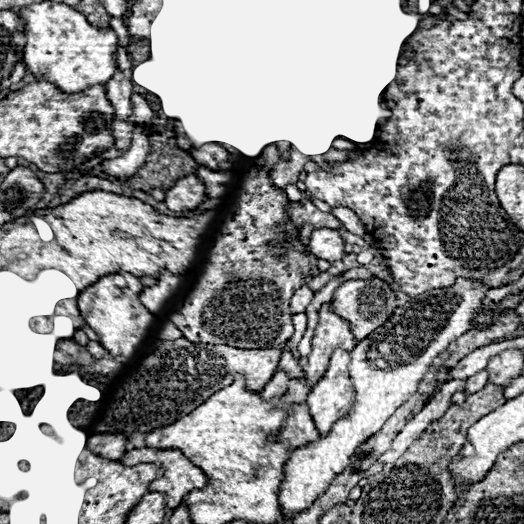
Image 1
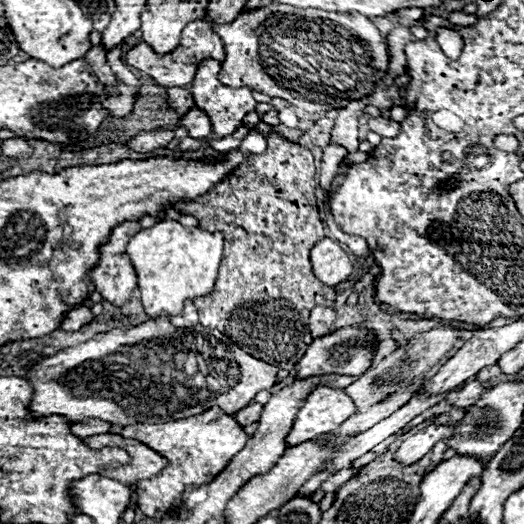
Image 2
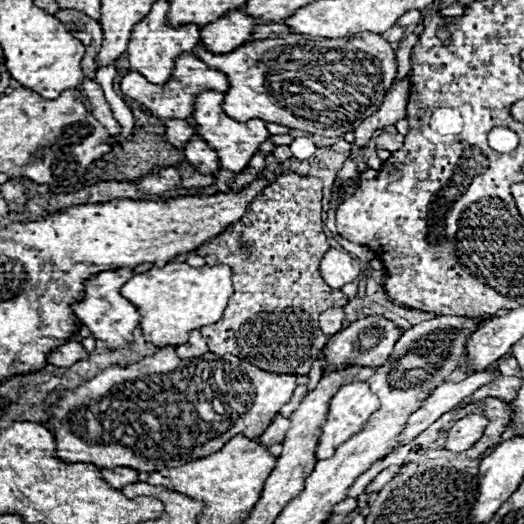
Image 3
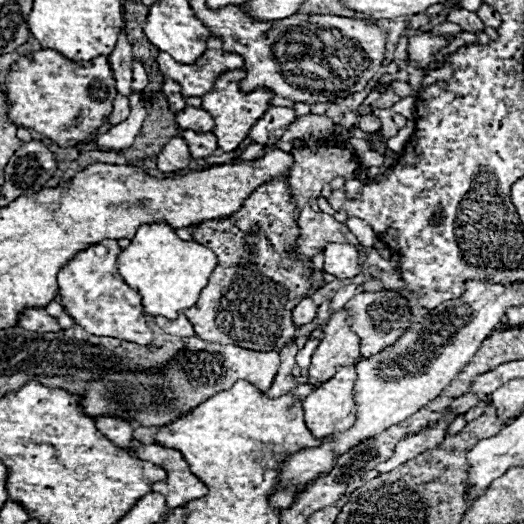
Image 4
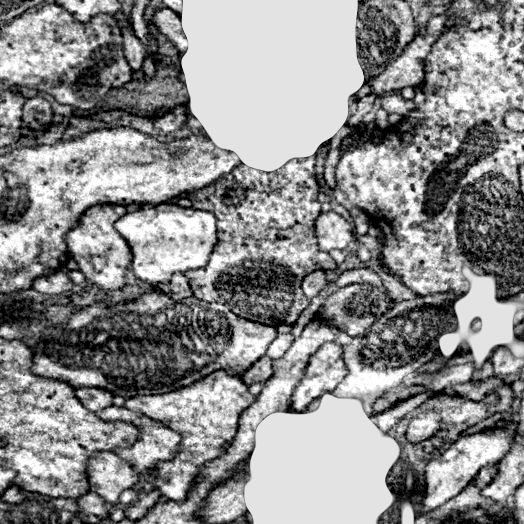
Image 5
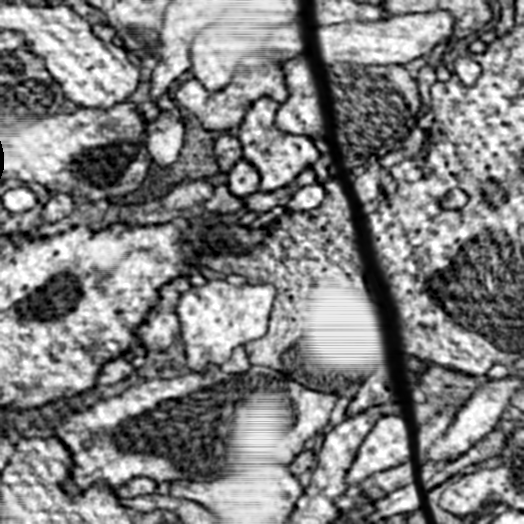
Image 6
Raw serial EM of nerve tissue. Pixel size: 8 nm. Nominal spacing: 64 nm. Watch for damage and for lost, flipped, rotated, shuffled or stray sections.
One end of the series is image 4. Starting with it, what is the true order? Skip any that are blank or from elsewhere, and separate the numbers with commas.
4, 1, 5, 3, 2, 6

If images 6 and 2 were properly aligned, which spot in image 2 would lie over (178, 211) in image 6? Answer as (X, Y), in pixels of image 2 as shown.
(134, 153)

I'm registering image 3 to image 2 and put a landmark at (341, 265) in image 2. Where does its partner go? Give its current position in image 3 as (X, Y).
(347, 268)

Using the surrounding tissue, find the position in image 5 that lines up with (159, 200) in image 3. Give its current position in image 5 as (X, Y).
(159, 138)

